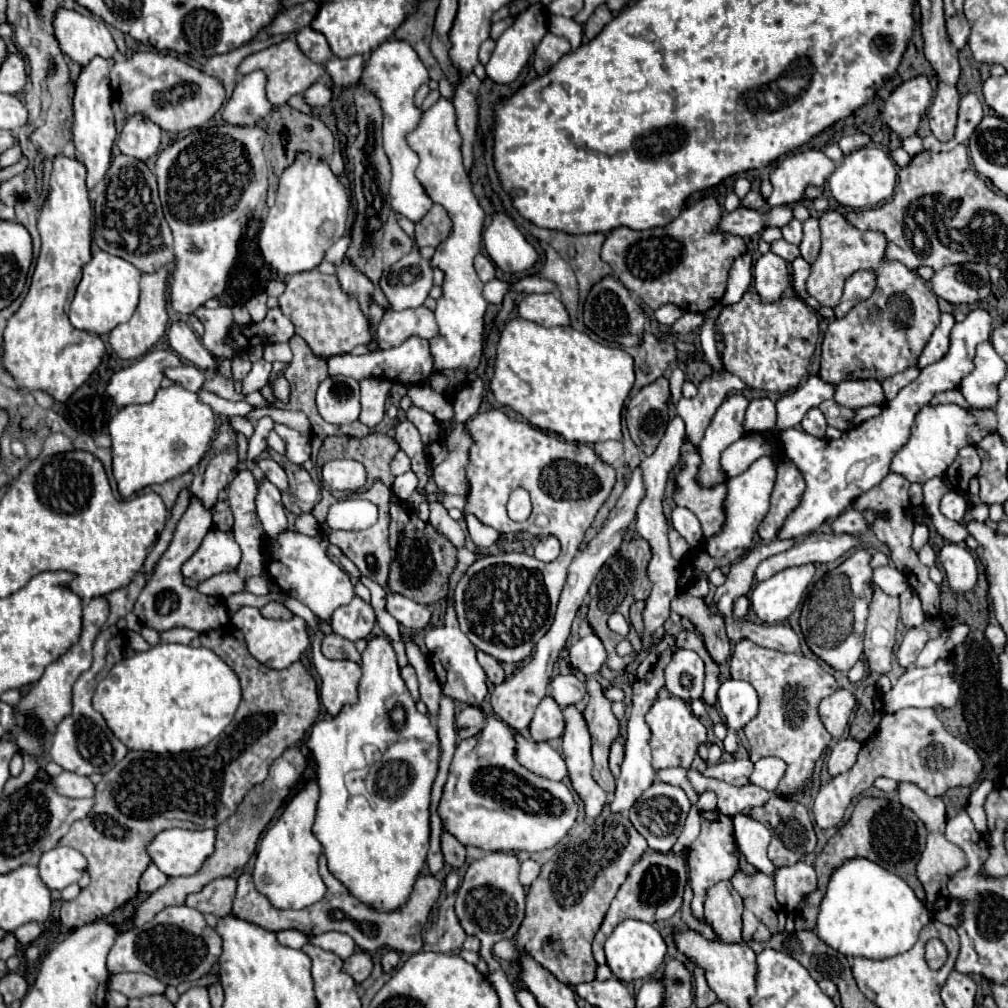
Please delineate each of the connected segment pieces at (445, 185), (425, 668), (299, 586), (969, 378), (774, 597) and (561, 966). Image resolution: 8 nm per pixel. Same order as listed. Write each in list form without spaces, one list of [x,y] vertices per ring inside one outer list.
[[[441,97],[431,109],[423,111],[417,129],[407,135],[407,145],[419,155],[421,163],[415,177],[421,181],[425,193],[433,203],[447,209],[451,219],[451,235],[435,249],[431,267],[439,267],[445,273],[443,295],[437,299],[435,319],[439,333],[429,341],[431,361],[435,369],[461,369],[473,371],[483,351],[483,315],[487,301],[481,295],[483,283],[473,267],[473,259],[481,253],[481,229],[485,211],[479,207],[469,175],[461,161],[461,137],[455,129],[455,107],[449,99]]]
[[[407,639],[407,657],[409,657],[409,663],[415,667],[417,671],[417,677],[419,677],[419,691],[421,691],[421,701],[427,705],[429,709],[429,715],[437,717],[439,713],[439,699],[441,699],[441,685],[435,677],[435,671],[431,669],[427,657],[421,655],[419,647]]]
[[[285,529],[277,535],[277,539],[265,541],[265,569],[273,583],[289,597],[307,605],[321,621],[329,621],[331,613],[337,607],[347,605],[355,597],[355,589],[349,575],[337,563],[331,561],[327,553],[329,545],[331,543],[327,531],[319,531],[317,535],[309,537],[299,531]]]
[[[991,341],[977,345],[973,357],[973,371],[963,377],[959,389],[971,407],[989,407],[997,403],[997,385],[1005,377],[1007,365],[995,353]]]
[[[813,563],[779,571],[769,581],[757,583],[751,595],[751,607],[763,623],[781,623],[789,619],[806,595],[813,575]]]
[[[603,813],[583,831],[575,829],[571,831],[557,847],[555,855],[541,867],[539,877],[535,883],[529,887],[527,893],[527,911],[525,919],[513,937],[513,943],[517,949],[525,951],[529,957],[533,957],[541,967],[551,971],[561,983],[575,987],[577,983],[583,981],[593,981],[595,979],[595,959],[591,953],[591,941],[595,933],[599,931],[603,917],[609,909],[609,903],[613,901],[617,889],[623,885],[629,869],[633,863],[641,857],[641,853],[647,849],[647,841],[637,833],[637,829],[631,825],[631,821],[621,815],[621,813]]]

